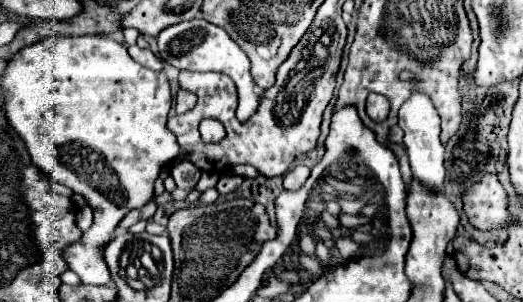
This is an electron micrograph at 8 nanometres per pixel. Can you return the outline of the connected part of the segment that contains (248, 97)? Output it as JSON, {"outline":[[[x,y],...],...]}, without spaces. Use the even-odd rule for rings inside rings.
{"outline":[[[197,17],[191,21],[183,21],[177,25],[171,25],[167,29],[163,29],[157,37],[157,47],[159,47],[159,57],[177,67],[177,69],[185,69],[185,71],[217,71],[217,73],[225,73],[233,79],[233,83],[237,85],[239,91],[239,107],[237,107],[237,119],[239,121],[247,121],[251,117],[251,113],[255,113],[257,103],[259,103],[259,95],[253,89],[253,77],[249,71],[249,59],[247,55],[241,51],[241,47],[217,25],[207,23],[205,19]]]}

